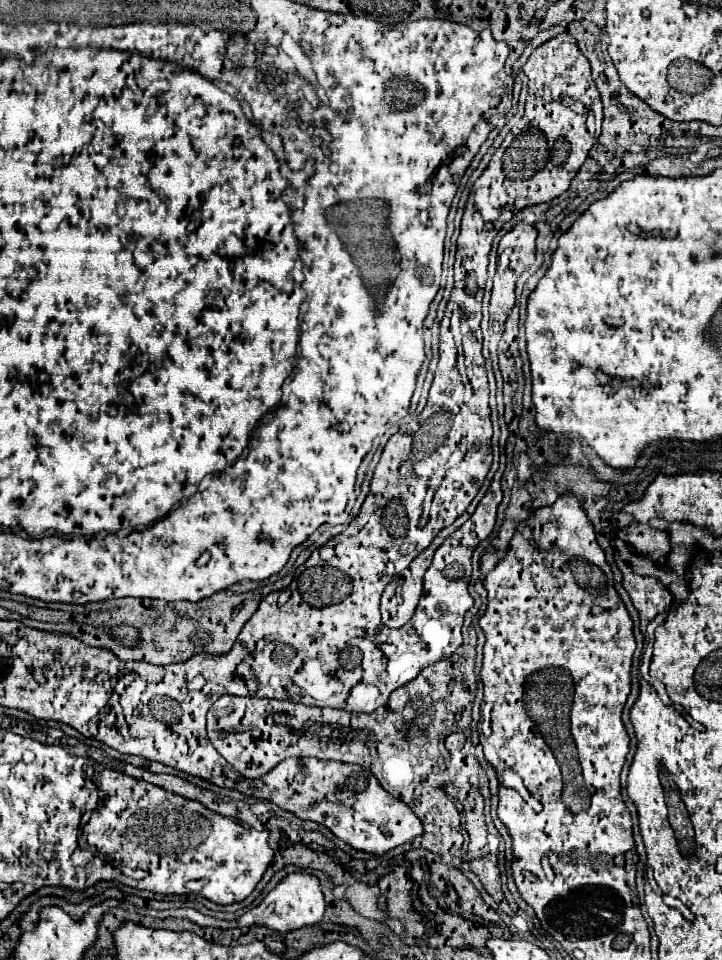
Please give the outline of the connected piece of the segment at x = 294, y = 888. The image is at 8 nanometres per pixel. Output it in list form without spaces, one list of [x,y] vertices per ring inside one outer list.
[[[292,872],[286,878],[282,878],[278,882],[278,886],[266,894],[266,898],[252,910],[248,910],[246,914],[242,914],[236,920],[218,920],[218,918],[210,918],[200,914],[198,910],[188,910],[188,908],[180,908],[180,912],[176,910],[150,910],[150,908],[136,908],[136,912],[140,914],[148,914],[154,918],[168,918],[168,916],[182,916],[188,918],[200,926],[214,926],[214,928],[240,928],[240,926],[252,926],[252,924],[260,924],[260,926],[268,926],[270,930],[278,930],[278,932],[288,932],[294,928],[302,928],[302,926],[312,926],[318,924],[322,920],[324,914],[324,894],[320,888],[320,880],[314,874],[304,874],[304,872]]]

